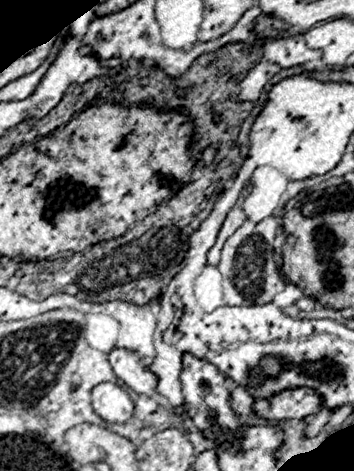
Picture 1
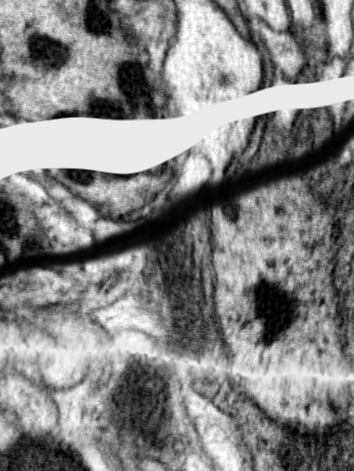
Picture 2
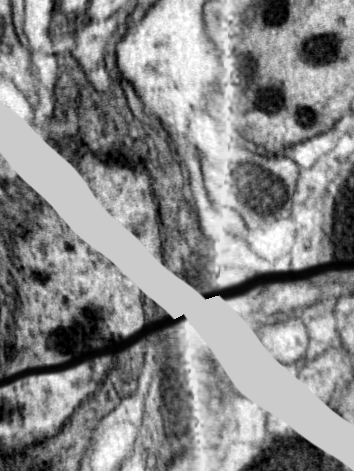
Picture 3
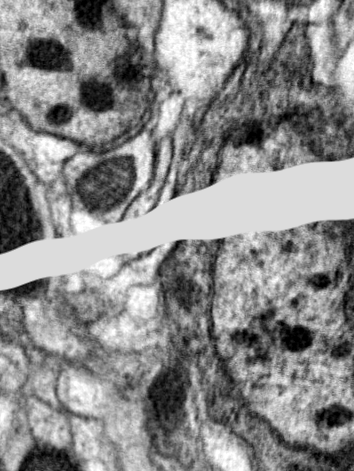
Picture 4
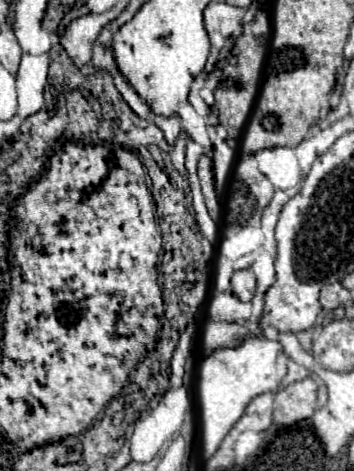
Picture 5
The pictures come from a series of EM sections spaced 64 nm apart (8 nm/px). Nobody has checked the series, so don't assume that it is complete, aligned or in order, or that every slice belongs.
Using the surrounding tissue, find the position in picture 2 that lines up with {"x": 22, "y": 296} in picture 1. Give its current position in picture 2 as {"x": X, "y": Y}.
{"x": 201, "y": 398}

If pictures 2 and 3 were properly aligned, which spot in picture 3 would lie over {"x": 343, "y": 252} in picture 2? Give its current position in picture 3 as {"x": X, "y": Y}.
{"x": 11, "y": 283}

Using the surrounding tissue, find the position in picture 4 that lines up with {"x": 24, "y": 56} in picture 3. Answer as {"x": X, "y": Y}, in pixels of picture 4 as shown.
{"x": 336, "y": 22}

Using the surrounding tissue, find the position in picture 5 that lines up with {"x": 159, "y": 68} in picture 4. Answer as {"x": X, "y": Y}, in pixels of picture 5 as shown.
{"x": 205, "y": 79}

